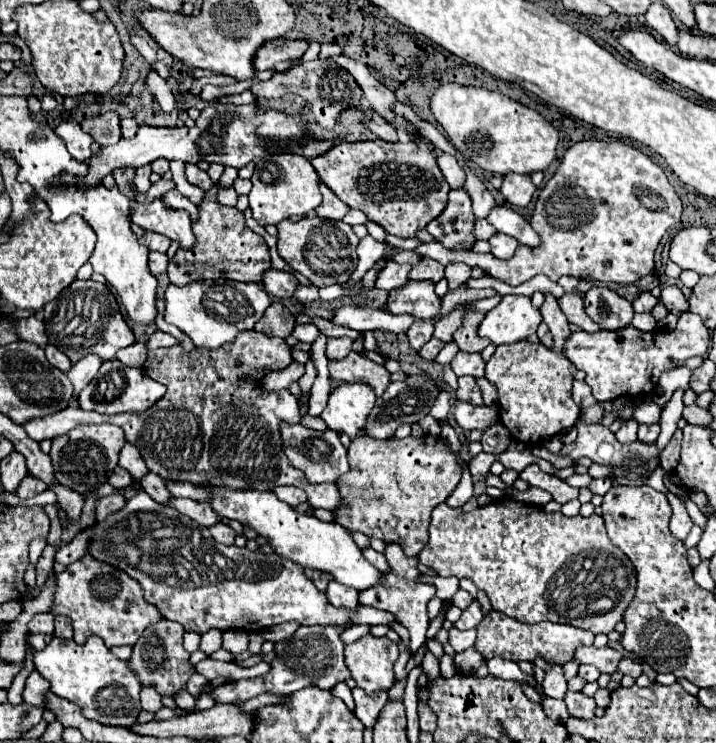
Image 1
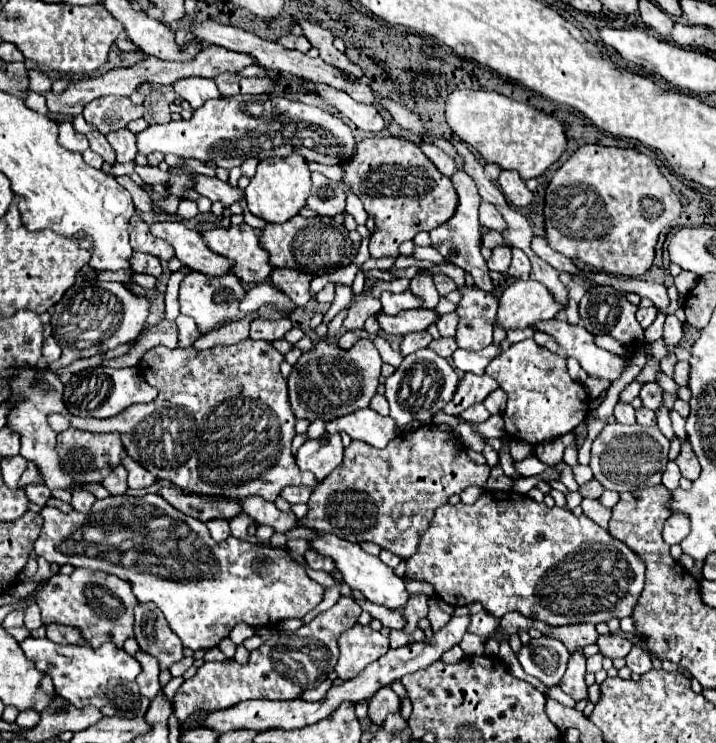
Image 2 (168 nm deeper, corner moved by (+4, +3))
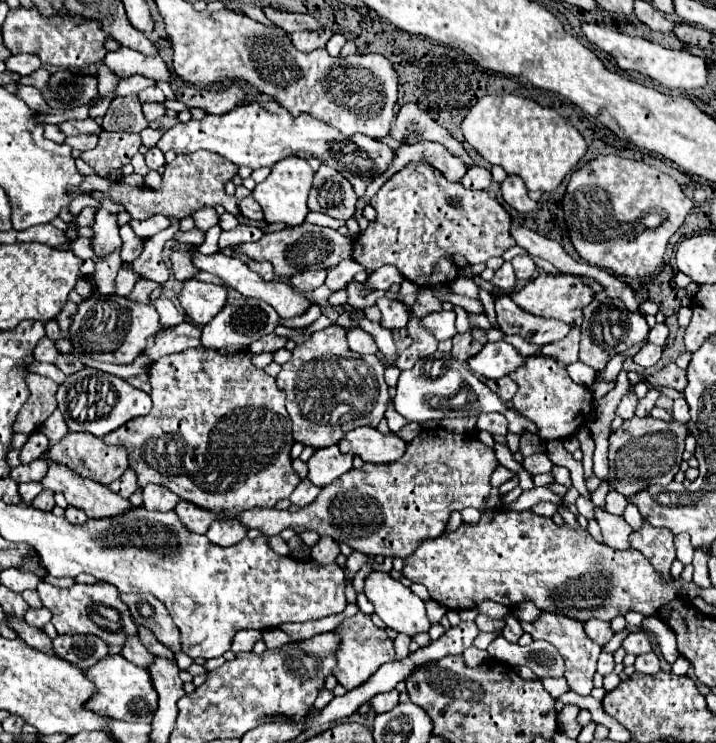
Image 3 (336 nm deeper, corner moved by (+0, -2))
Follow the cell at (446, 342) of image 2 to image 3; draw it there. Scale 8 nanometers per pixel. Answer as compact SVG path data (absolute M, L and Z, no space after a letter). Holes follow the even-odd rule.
M470 333L454 335L452 343L454 343L454 347L452 347L452 357L458 359L458 361L462 361L462 363L468 361L470 357L474 357L474 355L482 349L482 345L480 345L478 341L474 341Z

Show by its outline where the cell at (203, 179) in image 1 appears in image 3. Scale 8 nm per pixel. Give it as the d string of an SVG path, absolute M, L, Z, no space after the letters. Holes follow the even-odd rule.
M252 195L240 199L240 201L238 201L238 209L240 209L240 213L242 213L244 217L250 217L250 219L254 219L254 221L260 221L260 219L262 219L262 209L260 209L260 205L254 201Z

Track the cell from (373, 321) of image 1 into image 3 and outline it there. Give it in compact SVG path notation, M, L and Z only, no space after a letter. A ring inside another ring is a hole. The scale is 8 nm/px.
M440 311L434 315L426 315L426 319L420 319L422 327L428 327L428 331L438 339L452 339L456 335L456 327L454 327L454 311Z

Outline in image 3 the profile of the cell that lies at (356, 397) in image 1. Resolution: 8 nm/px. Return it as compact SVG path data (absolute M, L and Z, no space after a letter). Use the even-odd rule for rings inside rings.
M356 427L346 433L338 443L342 453L354 453L362 461L370 463L392 463L402 457L406 443L396 433L380 433L376 427Z

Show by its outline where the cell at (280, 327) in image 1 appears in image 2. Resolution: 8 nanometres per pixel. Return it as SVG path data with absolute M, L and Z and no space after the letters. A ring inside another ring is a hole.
M256 318L250 326L250 338L252 340L278 340L282 338L288 330L292 328L292 322L288 318L282 320L266 320L266 318Z

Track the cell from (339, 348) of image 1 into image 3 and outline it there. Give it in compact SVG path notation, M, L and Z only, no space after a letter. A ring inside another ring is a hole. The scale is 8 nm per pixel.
M362 329L348 331L348 345L354 353L378 353L378 347L376 347L372 335Z

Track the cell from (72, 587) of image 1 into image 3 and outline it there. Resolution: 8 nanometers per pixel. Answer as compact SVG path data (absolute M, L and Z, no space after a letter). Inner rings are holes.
M40 581L36 591L42 599L42 605L52 611L52 625L60 635L62 633L96 635L110 645L110 655L122 651L122 643L126 643L126 635L138 635L138 627L134 625L126 603L122 603L118 587L110 587L110 583L94 583L94 585L76 583L70 589L60 589L48 585L46 581Z

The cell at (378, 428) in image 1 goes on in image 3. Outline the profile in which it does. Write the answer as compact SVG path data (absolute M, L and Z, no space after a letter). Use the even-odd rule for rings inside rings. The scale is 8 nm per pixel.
M448 353L434 355L434 361L420 359L412 369L402 371L396 397L394 397L396 411L410 423L424 423L428 419L446 419L446 417L470 417L480 413L498 411L504 413L504 401L492 393L464 363L452 359Z

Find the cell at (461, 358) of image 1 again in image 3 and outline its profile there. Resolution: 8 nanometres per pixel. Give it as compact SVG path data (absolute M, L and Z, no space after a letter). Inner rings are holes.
M506 341L486 343L478 355L468 361L470 371L480 379L498 379L518 369L524 363L524 357Z

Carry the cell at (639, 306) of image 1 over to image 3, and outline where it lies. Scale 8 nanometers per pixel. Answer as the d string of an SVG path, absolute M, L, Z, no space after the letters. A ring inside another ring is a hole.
M658 323L648 333L648 341L654 343L654 345L664 345L666 343L666 337L668 337L668 327L664 323Z

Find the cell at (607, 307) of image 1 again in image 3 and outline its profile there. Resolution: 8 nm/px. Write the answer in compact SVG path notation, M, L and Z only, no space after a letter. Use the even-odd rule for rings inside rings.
M598 297L588 307L584 307L584 321L582 321L580 329L582 329L580 359L586 365L594 367L596 371L602 371L614 353L622 353L628 347L642 343L646 339L650 327L646 323L644 315L626 311L626 307L622 307L620 299Z

